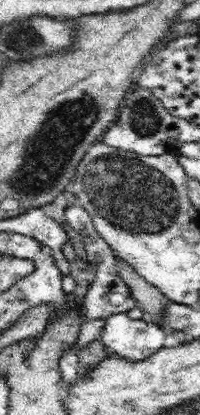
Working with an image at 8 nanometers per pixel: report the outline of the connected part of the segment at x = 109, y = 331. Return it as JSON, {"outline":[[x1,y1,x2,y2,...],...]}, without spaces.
{"outline":[[115,313,105,319,100,340,110,355,140,361,156,353,164,345,167,334,156,322,132,319,128,313]]}

